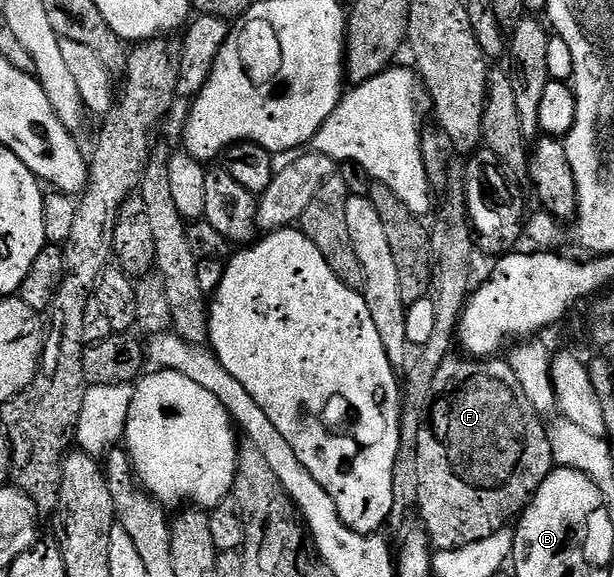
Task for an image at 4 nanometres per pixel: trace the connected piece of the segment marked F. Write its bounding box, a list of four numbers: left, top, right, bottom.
[416,358,556,552]

